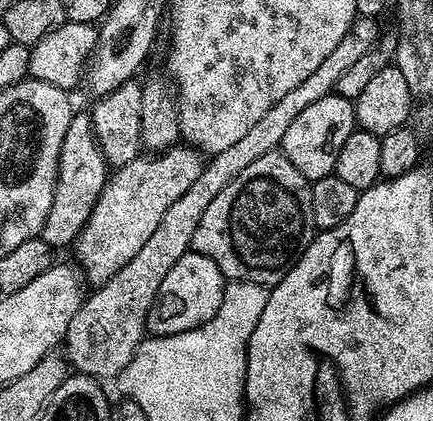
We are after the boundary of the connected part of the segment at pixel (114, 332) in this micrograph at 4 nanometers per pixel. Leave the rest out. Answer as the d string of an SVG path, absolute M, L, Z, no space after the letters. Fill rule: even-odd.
M373 17L354 19L343 41L335 45L334 51L319 65L319 69L315 69L315 73L311 73L307 81L302 81L282 99L275 101L275 105L271 105L271 109L267 109L267 113L263 113L263 117L255 121L255 126L240 141L223 149L223 153L212 156L202 166L191 189L187 189L187 193L183 193L183 197L179 197L179 201L175 201L175 205L171 205L171 209L163 213L163 221L159 221L159 226L143 244L143 249L139 249L139 253L135 253L135 257L131 257L131 261L127 261L127 265L119 269L119 273L115 273L115 277L108 279L101 287L90 290L90 295L88 292L75 317L71 317L71 325L63 340L68 366L74 372L106 381L105 379L112 380L125 368L127 361L131 361L131 357L137 352L137 346L146 338L145 318L159 293L159 285L163 285L163 277L167 277L167 273L171 273L175 266L175 261L179 261L179 257L183 257L192 248L195 229L199 229L199 217L203 217L207 205L211 205L211 201L215 201L215 197L219 197L219 193L223 193L223 189L227 189L227 185L231 185L231 181L235 181L235 177L239 177L239 173L243 173L243 169L247 169L251 161L259 161L263 153L278 150L291 121L295 121L295 117L299 117L299 113L303 113L307 105L319 101L319 97L334 94L343 72L377 43L377 23L378 20Z

